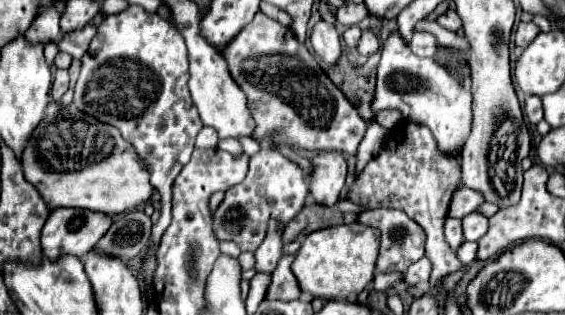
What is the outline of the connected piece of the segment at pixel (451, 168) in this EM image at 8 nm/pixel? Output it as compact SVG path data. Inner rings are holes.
M400 122L390 130L388 142L382 148L382 152L376 158L372 158L362 172L356 174L356 180L350 186L346 198L366 208L388 206L402 210L422 226L428 236L426 256L432 262L430 284L432 288L436 288L446 274L456 272L462 266L456 252L444 240L448 200L452 200L452 194L460 186L464 186L460 178L460 156L442 154L442 150L436 146L436 138L432 138L432 132L428 132L426 126L418 126L414 122Z

